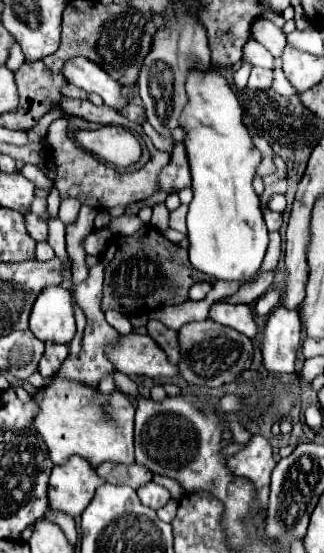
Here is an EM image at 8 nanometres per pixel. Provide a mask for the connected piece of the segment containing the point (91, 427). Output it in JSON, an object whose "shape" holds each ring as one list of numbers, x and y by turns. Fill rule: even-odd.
{"shape":[[58,375,34,393,32,401,38,405,32,427,48,445,54,465,66,463,70,455,84,457,92,467,104,461,134,463,134,405,124,393,102,393,84,381]]}

